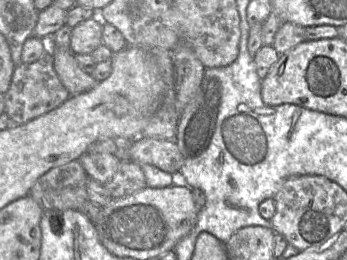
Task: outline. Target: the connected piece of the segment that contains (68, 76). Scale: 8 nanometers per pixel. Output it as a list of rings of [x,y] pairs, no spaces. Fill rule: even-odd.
[[[69,48],[51,50],[55,72],[71,96],[87,92],[97,85],[98,82],[78,66],[75,54]]]

